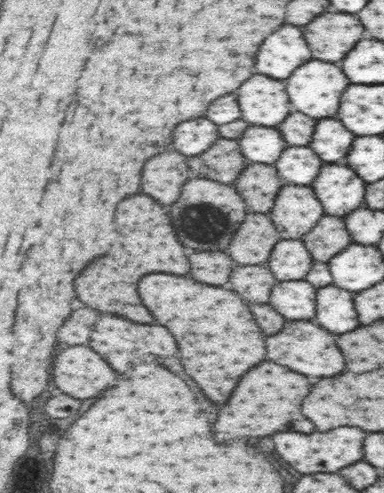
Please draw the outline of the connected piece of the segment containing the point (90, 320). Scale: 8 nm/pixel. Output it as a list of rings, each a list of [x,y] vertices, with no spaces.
[[[91,308],[75,310],[73,316],[67,320],[67,324],[63,324],[63,328],[59,328],[59,340],[69,344],[69,346],[89,342],[97,320],[99,320],[97,310],[91,310]]]

